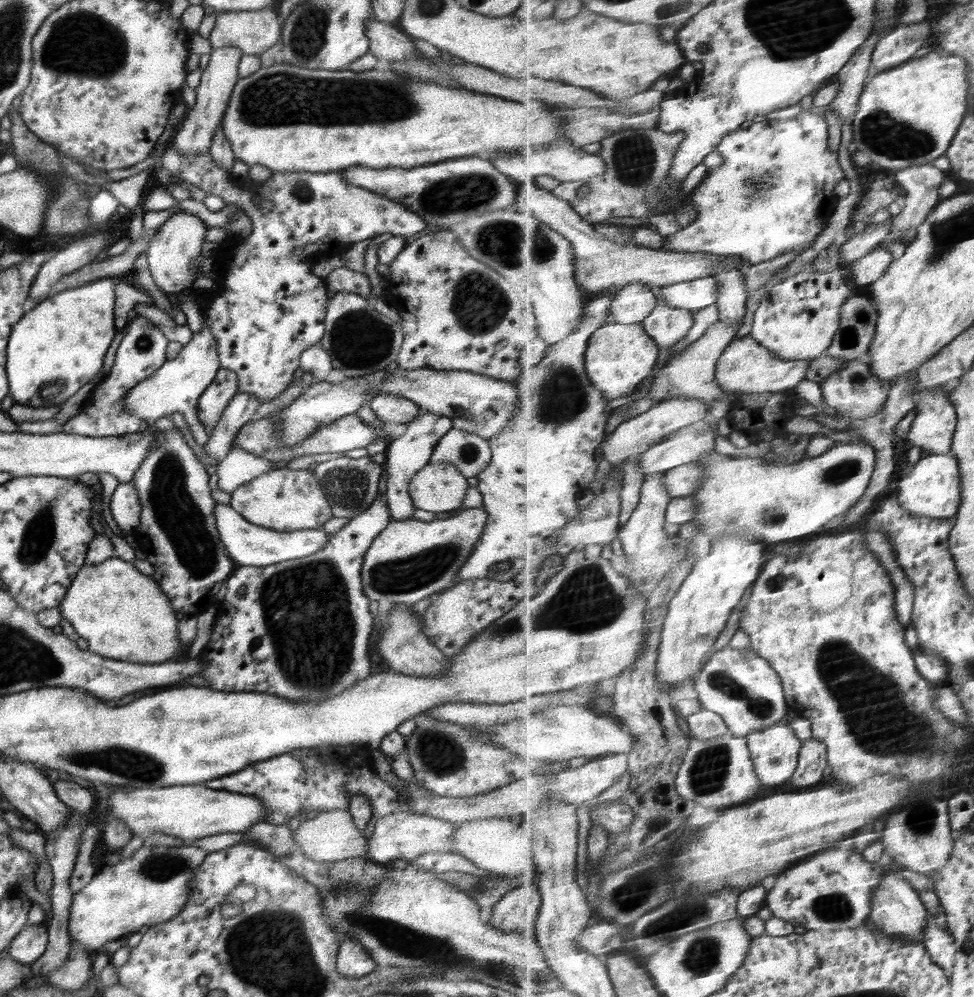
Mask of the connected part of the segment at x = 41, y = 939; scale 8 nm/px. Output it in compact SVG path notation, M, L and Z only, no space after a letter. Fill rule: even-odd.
M45 923L26 924L12 939L8 947L8 955L23 965L30 965L42 956L47 942L48 932Z

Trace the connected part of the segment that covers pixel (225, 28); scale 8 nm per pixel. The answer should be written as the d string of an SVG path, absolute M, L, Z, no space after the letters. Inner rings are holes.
M272 8L259 11L224 11L216 17L209 36L214 49L238 47L242 54L260 57L280 40L282 25Z

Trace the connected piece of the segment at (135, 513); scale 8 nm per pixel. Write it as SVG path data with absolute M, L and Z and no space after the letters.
M134 481L119 483L111 496L110 512L124 535L134 532L140 525L141 504Z

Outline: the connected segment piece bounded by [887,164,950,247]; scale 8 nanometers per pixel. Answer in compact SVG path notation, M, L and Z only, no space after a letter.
M923 164L896 171L895 184L905 190L905 195L902 212L893 218L894 226L888 241L895 240L908 247L908 242L901 241L902 234L922 226L931 212L944 200L940 196L940 188L950 178L942 168L944 166L936 168L934 164Z

